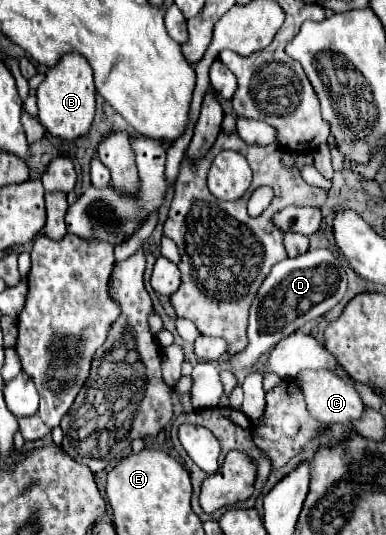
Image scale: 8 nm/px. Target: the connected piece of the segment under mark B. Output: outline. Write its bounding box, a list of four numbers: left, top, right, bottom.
[37,54,95,142]

